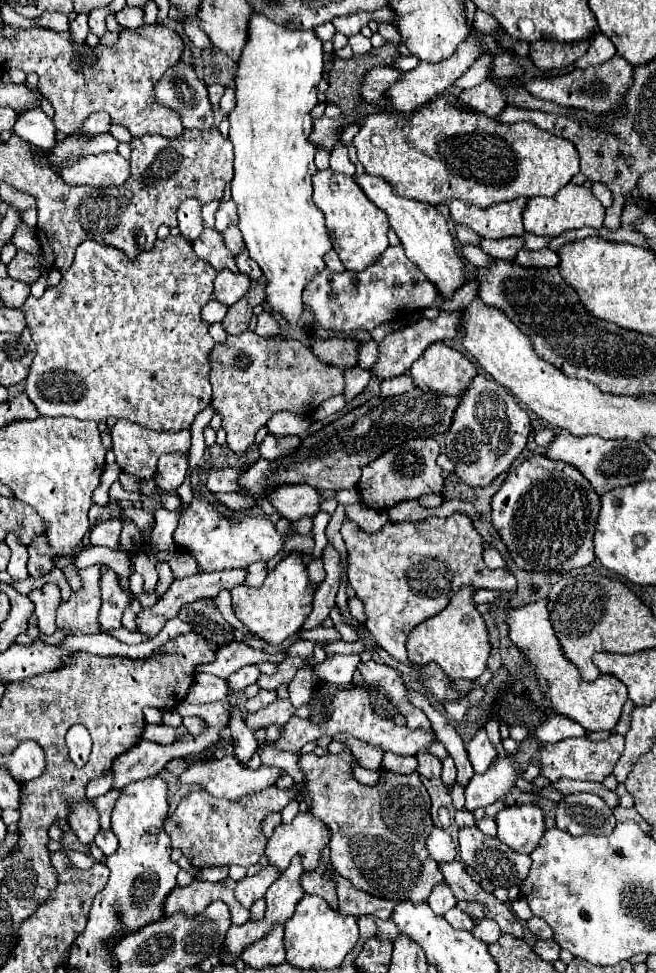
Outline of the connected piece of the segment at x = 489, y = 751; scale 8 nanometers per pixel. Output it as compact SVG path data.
M479 728L477 734L471 738L471 742L467 744L467 754L475 774L483 774L489 768L489 764L497 758L497 748L487 738L485 728Z

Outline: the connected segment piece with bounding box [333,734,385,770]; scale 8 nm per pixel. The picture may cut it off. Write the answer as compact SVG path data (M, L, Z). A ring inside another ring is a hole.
M337 734L333 736L333 740L349 746L357 758L357 762L363 766L363 768L369 768L369 770L377 770L381 766L381 760L383 760L383 750L379 746L373 746L373 744L367 744L363 740L357 740L349 734Z

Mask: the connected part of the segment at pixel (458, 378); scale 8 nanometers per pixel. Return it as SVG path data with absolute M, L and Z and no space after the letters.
M433 344L411 366L411 378L417 388L431 390L441 396L455 396L465 392L465 386L477 374L475 364L445 344Z

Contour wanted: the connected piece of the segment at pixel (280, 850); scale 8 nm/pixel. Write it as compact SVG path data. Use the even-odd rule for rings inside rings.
M299 812L291 824L281 824L267 840L265 854L269 864L285 870L295 854L303 856L305 872L317 868L319 856L329 846L331 830L325 822L315 818L311 812Z

